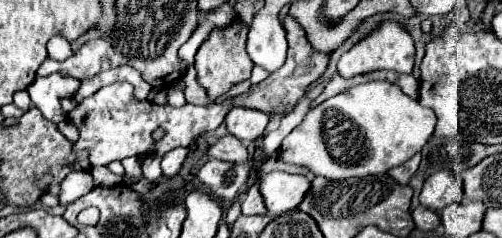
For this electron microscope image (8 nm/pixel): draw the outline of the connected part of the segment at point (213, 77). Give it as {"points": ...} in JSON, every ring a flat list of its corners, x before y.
{"points":[[236,19,224,29,216,29,210,33,210,37,200,45,196,53,196,71,198,71,198,83,206,89,206,95,210,101,216,101,220,95,224,95,232,85,250,79,250,71,254,67,252,59,248,59,246,53,246,33,248,27]]}

